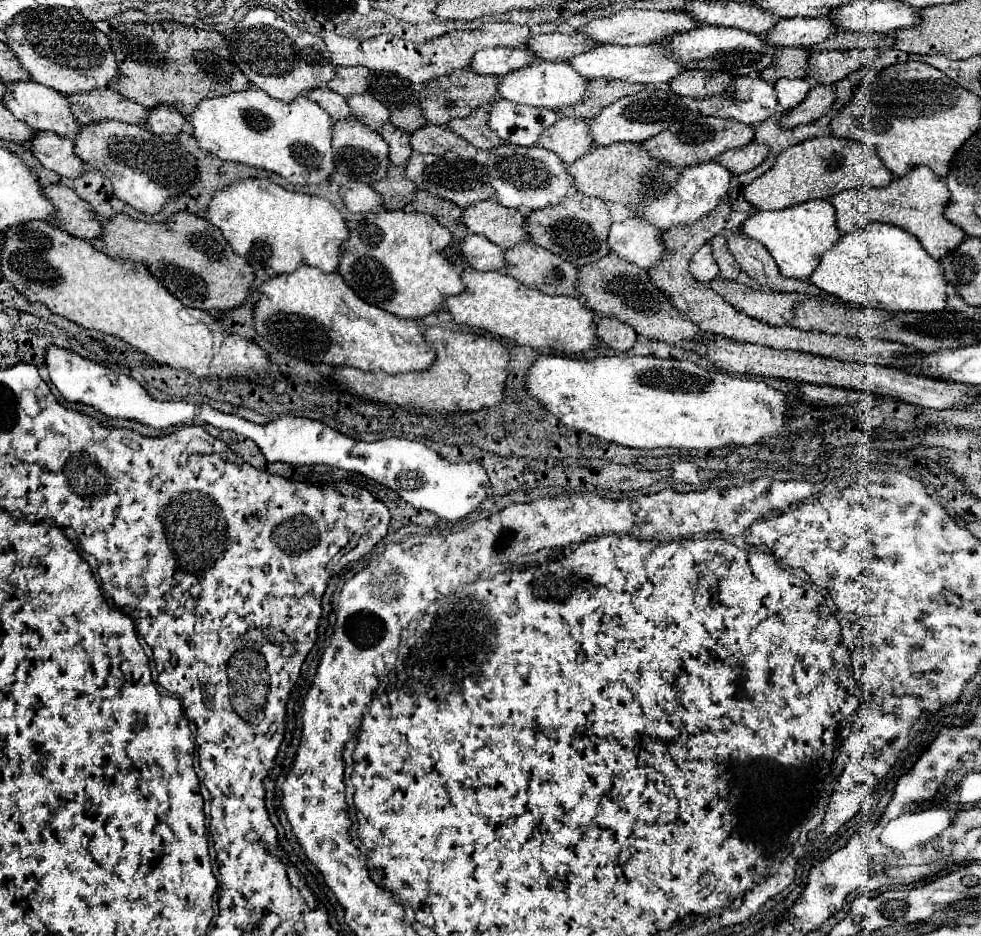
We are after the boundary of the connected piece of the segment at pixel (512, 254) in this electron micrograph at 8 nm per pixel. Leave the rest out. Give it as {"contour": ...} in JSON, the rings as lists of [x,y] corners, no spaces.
{"contour":[[[516,244],[514,248],[506,250],[506,274],[510,274],[512,278],[516,278],[518,282],[536,288],[544,294],[564,294],[564,296],[572,296],[578,298],[578,290],[576,290],[576,280],[578,280],[578,268],[560,258],[558,254],[548,252],[542,246],[536,244]]]}

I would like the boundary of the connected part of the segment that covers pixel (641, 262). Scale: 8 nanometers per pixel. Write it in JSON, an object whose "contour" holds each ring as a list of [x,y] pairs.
{"contour":[[[630,216],[620,224],[612,224],[608,244],[612,252],[644,270],[654,268],[654,264],[658,264],[666,252],[662,232],[648,220],[638,220],[638,216]]]}

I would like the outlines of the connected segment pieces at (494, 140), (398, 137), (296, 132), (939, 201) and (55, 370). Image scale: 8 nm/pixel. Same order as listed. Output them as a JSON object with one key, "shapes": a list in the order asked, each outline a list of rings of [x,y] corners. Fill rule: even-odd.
{"shapes":[[[[478,110],[478,112],[474,112],[474,116],[452,120],[448,126],[450,126],[450,130],[454,130],[458,136],[466,138],[476,148],[492,150],[492,148],[502,146],[504,142],[490,130],[488,118],[490,116],[488,116],[486,110]]],[[[388,122],[388,124],[384,124],[380,128],[380,136],[386,138],[388,144],[390,144],[390,160],[392,160],[392,164],[404,166],[410,160],[410,156],[412,156],[410,134],[400,130],[400,128],[396,128],[396,126],[392,126]]],[[[248,88],[244,92],[232,92],[228,96],[218,96],[212,100],[202,100],[192,116],[188,116],[190,126],[194,128],[194,138],[200,148],[216,154],[220,160],[238,162],[246,166],[264,168],[280,174],[290,184],[322,184],[332,178],[336,172],[334,166],[334,150],[332,150],[332,118],[326,110],[322,110],[316,102],[306,96],[298,96],[298,100],[282,102],[266,96],[266,92],[258,88]]],[[[918,166],[910,170],[906,176],[892,180],[890,186],[884,188],[852,188],[836,194],[832,198],[832,204],[838,212],[838,228],[840,232],[854,232],[870,222],[886,222],[894,224],[910,234],[914,234],[924,250],[940,260],[950,250],[954,250],[964,238],[964,230],[954,226],[944,218],[944,210],[950,202],[948,186],[942,178],[938,178],[930,168]]],[[[50,346],[46,354],[46,366],[50,372],[52,384],[58,388],[58,392],[64,396],[66,402],[82,402],[98,412],[102,412],[108,418],[118,418],[118,420],[136,420],[144,426],[150,428],[164,428],[172,424],[172,418],[166,416],[166,412],[178,410],[180,406],[172,406],[172,402],[156,402],[152,396],[130,376],[126,374],[110,374],[110,370],[102,364],[96,364],[88,358],[82,358],[76,352]],[[168,418],[168,422],[166,422]]]]}

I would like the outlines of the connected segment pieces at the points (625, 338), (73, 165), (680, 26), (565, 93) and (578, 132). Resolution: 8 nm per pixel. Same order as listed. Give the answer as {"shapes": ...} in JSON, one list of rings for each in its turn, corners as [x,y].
{"shapes":[[[[598,318],[596,328],[598,328],[600,344],[606,344],[618,352],[628,352],[636,344],[634,328],[614,318]]],[[[38,132],[32,140],[32,152],[48,170],[66,178],[80,178],[84,162],[74,154],[74,140],[56,136],[52,132]]],[[[620,10],[612,14],[610,18],[596,18],[586,24],[582,34],[588,34],[592,40],[598,40],[602,44],[654,44],[660,43],[666,36],[690,32],[698,28],[700,22],[688,16],[686,12],[656,12],[656,10]]],[[[538,60],[538,64],[532,64],[530,68],[520,68],[518,72],[510,72],[510,76],[502,76],[502,84],[498,88],[498,94],[506,100],[514,100],[516,104],[528,104],[528,106],[540,106],[540,108],[566,108],[580,102],[586,94],[586,86],[590,80],[586,80],[582,74],[578,74],[568,62],[544,62]]],[[[560,118],[540,140],[540,146],[556,152],[566,164],[582,158],[594,146],[588,118]]]]}

